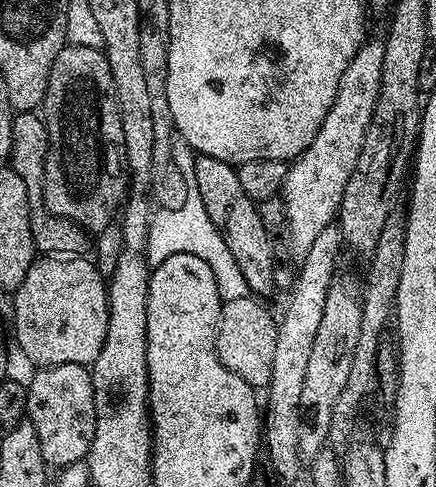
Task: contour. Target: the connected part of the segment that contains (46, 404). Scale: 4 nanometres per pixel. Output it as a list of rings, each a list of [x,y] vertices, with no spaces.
[[[54,365],[41,367],[35,372],[32,380],[27,380],[28,414],[27,422],[34,425],[38,432],[38,445],[42,445],[42,457],[49,468],[63,469],[74,465],[78,461],[88,458],[94,441],[96,428],[96,406],[94,405],[94,385],[92,372],[85,365]]]

